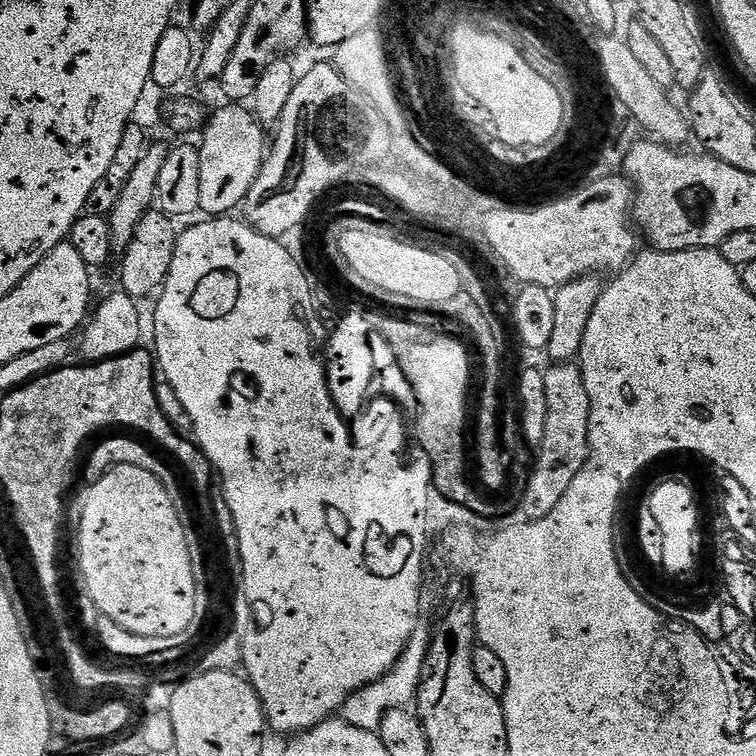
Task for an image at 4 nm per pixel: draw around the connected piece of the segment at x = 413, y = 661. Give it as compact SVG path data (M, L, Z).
M421 622L416 625L414 634L406 646L406 650L393 668L373 684L366 685L362 690L358 690L346 698L346 702L341 706L338 716L361 730L368 730L379 733L382 720L390 710L395 708L408 708L416 699L420 692L420 681L424 679L428 654L432 647L432 632L427 628L427 623Z

